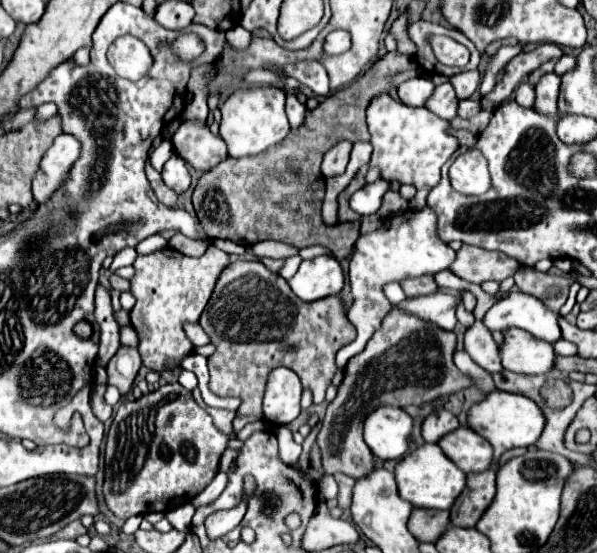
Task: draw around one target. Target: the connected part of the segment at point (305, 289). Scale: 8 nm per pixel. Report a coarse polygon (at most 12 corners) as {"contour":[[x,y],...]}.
{"contour":[[336,258],[302,260],[288,286],[300,300],[338,294]]}

